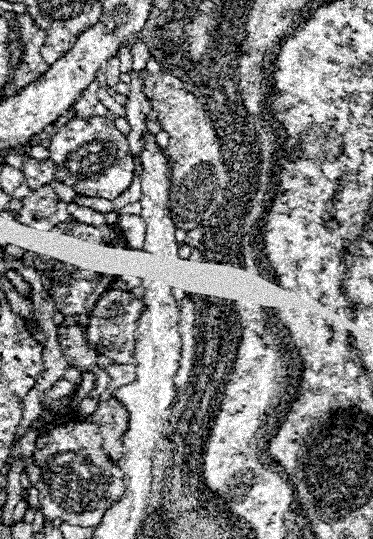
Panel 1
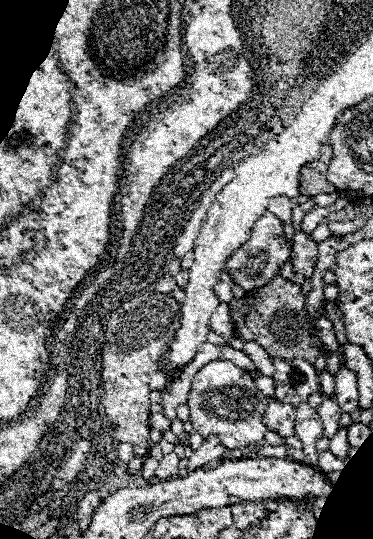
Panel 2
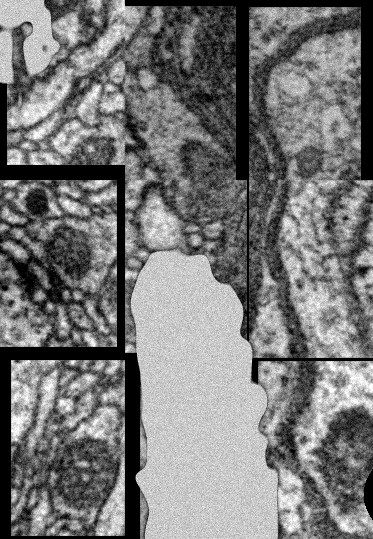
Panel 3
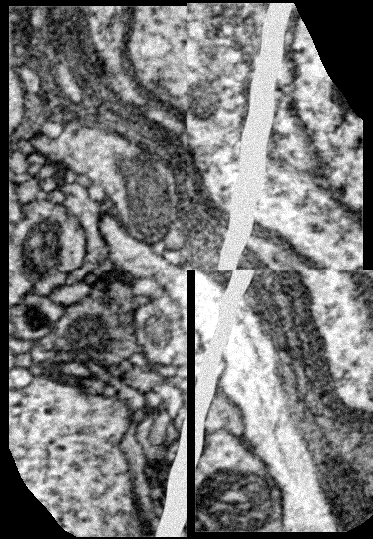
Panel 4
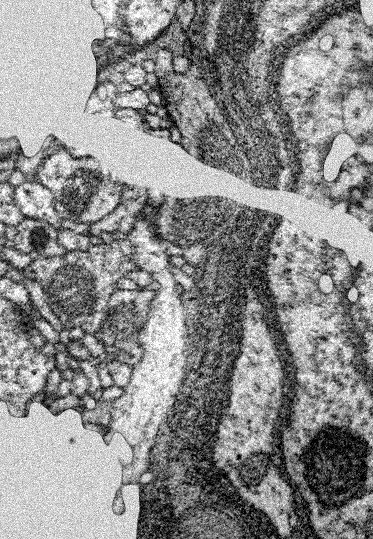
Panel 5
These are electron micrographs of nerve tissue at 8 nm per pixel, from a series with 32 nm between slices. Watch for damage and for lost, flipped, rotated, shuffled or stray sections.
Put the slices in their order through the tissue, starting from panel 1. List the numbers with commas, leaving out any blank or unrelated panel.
1, 2, 4, 3, 5

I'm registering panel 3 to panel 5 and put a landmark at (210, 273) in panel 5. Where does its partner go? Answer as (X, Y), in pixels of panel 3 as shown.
(230, 245)

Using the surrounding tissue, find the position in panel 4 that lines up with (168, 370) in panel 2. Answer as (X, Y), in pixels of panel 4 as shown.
(97, 203)

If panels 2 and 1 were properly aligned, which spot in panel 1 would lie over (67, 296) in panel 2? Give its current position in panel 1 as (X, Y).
(281, 181)

